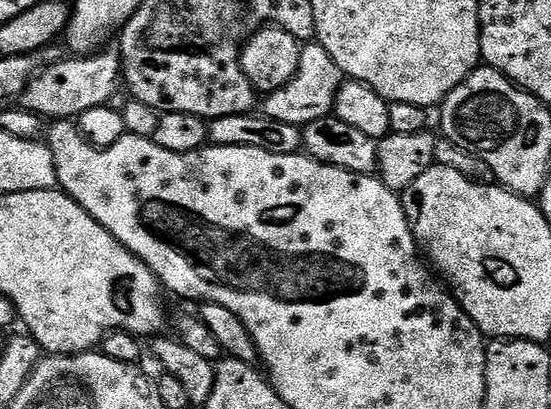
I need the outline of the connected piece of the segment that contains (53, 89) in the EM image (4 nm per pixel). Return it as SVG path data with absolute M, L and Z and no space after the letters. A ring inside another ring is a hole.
M95 51L89 55L70 55L43 68L28 82L24 92L25 108L43 119L77 119L92 107L111 104L123 80L122 59L117 52Z

